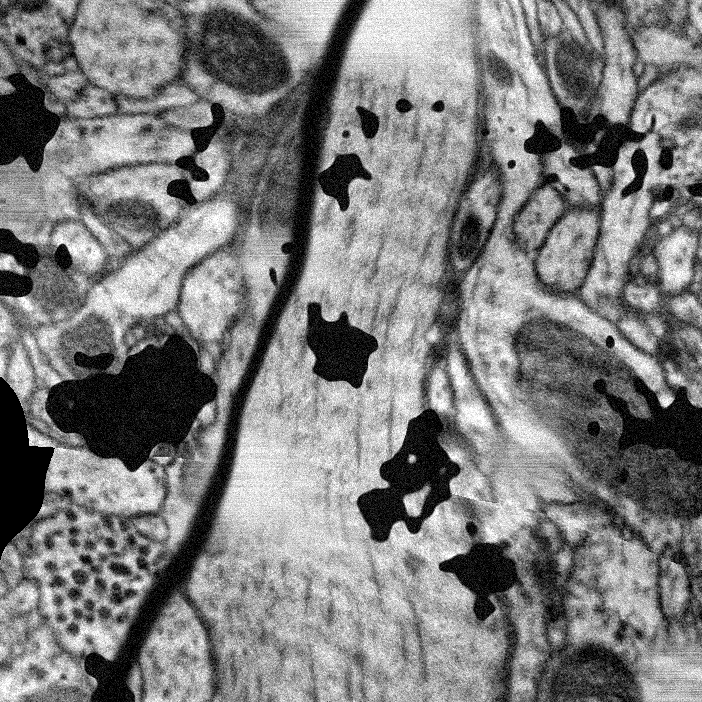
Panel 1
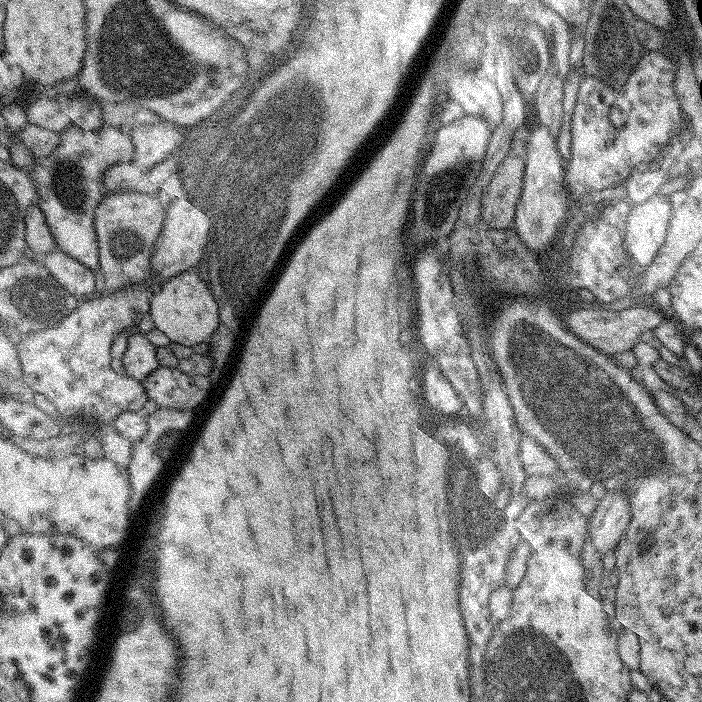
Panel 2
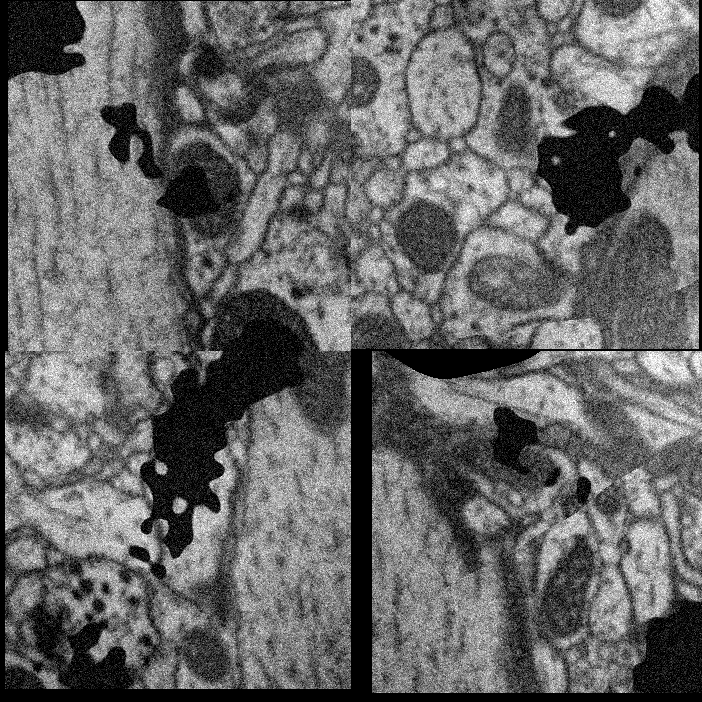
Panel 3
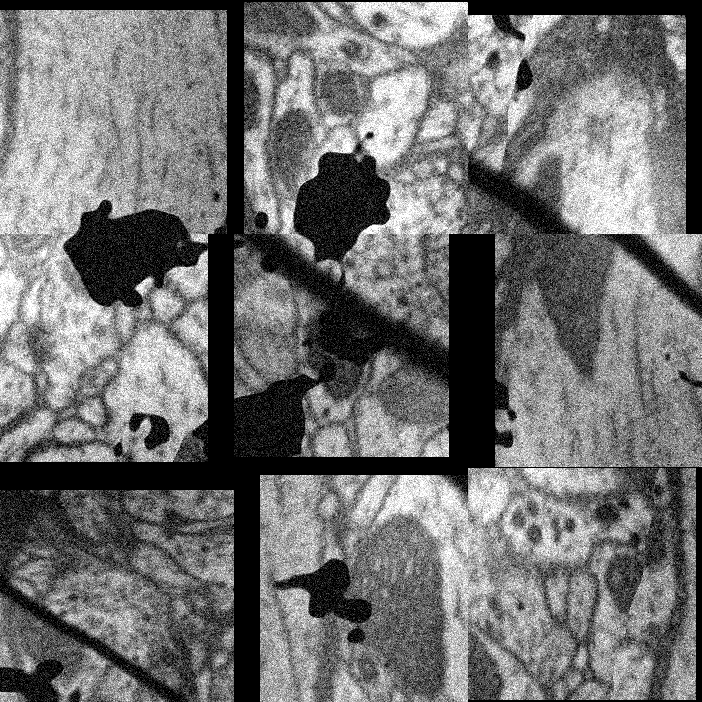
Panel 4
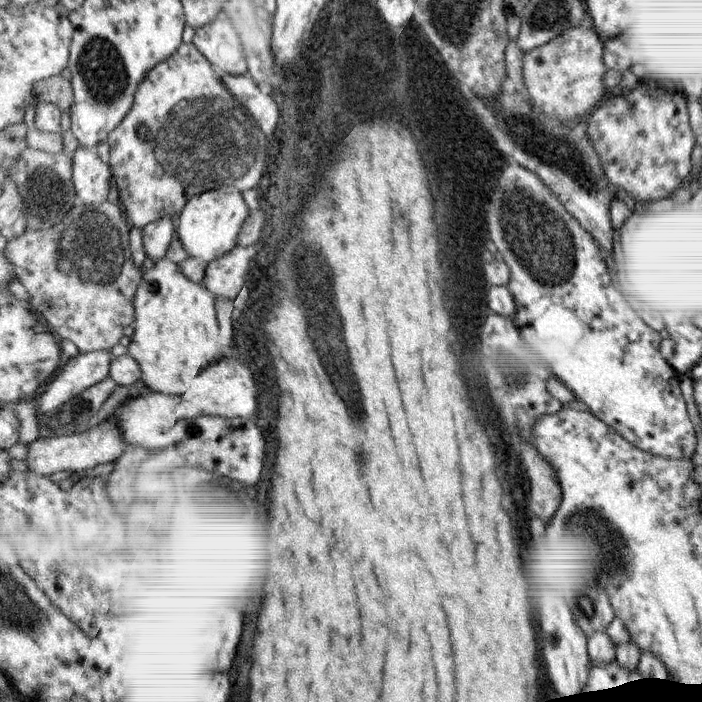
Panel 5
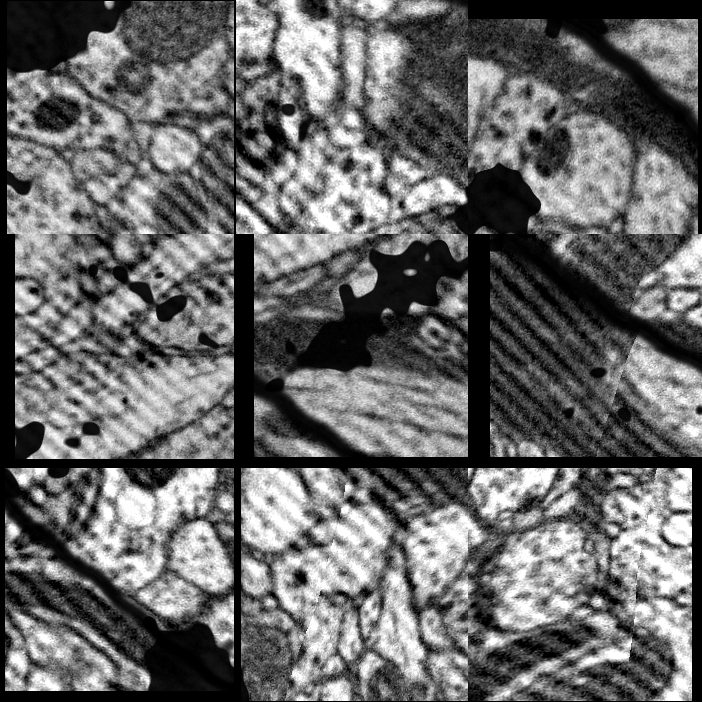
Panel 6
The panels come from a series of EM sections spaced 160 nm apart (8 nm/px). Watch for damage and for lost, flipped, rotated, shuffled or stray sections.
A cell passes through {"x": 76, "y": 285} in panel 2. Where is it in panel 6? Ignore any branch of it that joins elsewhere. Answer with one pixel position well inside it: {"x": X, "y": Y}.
{"x": 174, "y": 146}

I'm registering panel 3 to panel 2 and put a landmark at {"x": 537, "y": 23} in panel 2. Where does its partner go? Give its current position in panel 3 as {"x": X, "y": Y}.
{"x": 595, "y": 456}

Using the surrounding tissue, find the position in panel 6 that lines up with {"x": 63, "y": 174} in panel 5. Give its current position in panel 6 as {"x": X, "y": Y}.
{"x": 171, "y": 187}

